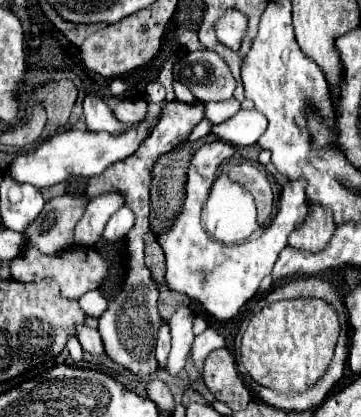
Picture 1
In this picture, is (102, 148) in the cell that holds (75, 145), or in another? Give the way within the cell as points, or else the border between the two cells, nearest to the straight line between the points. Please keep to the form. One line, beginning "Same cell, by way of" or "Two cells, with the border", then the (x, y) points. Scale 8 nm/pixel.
Same cell, by way of (89, 143)

